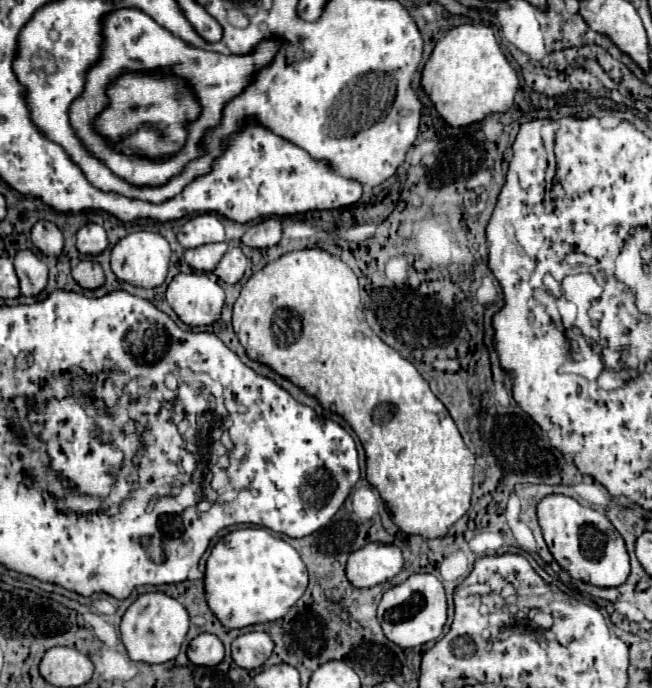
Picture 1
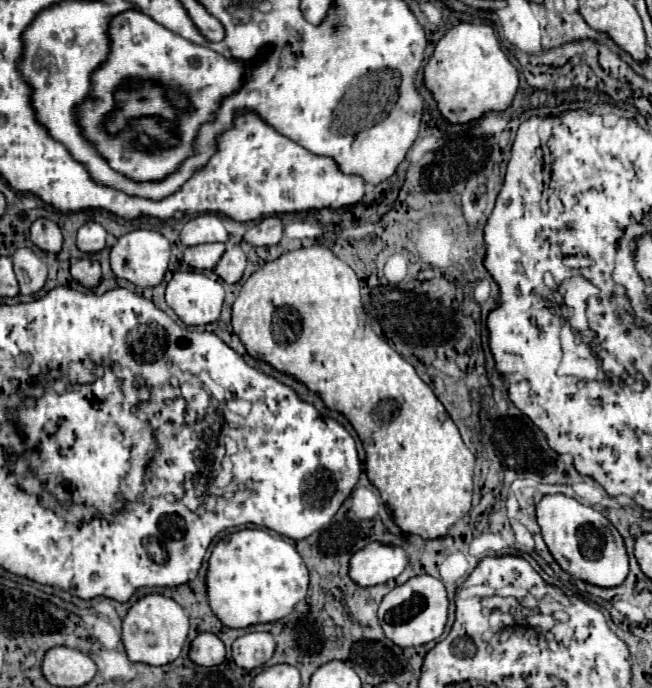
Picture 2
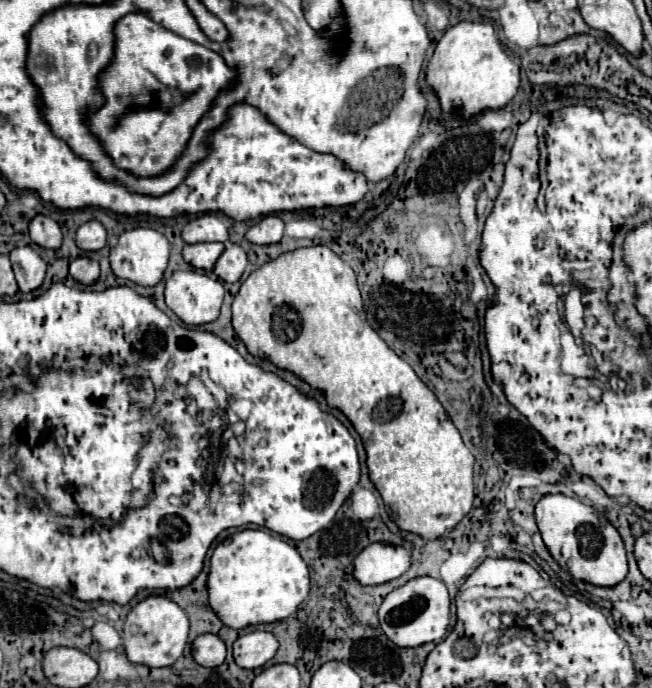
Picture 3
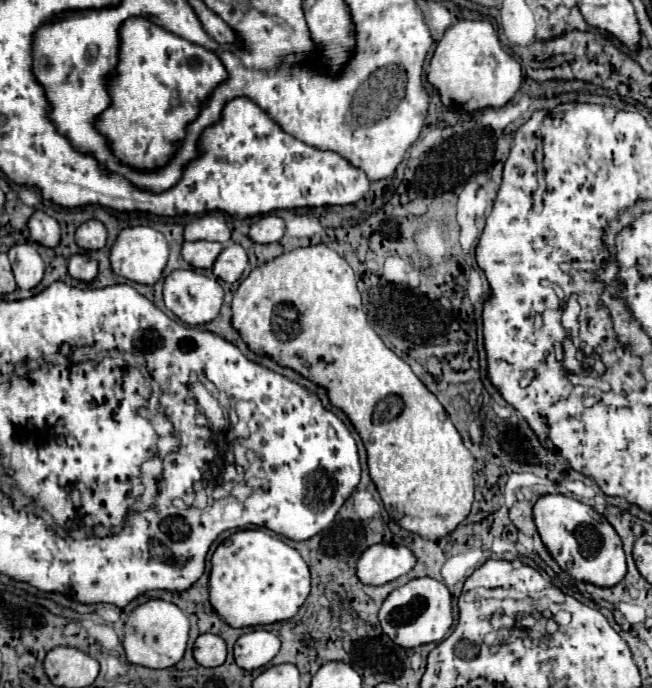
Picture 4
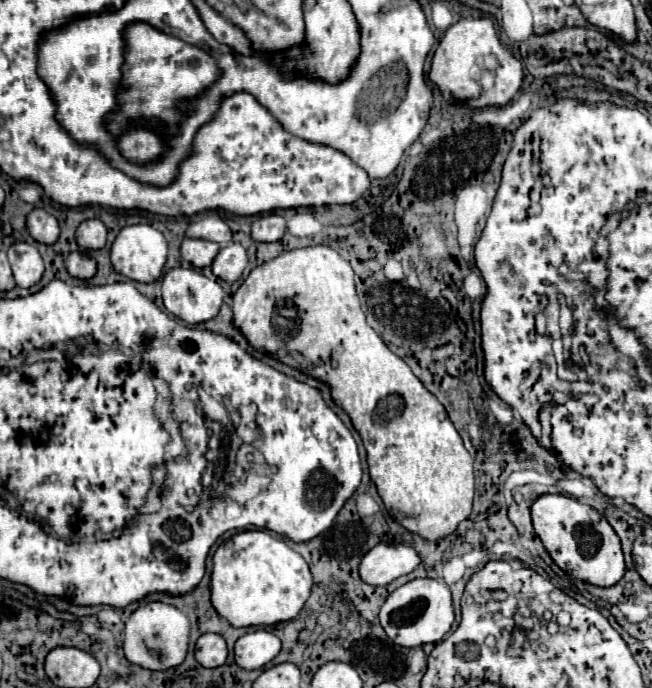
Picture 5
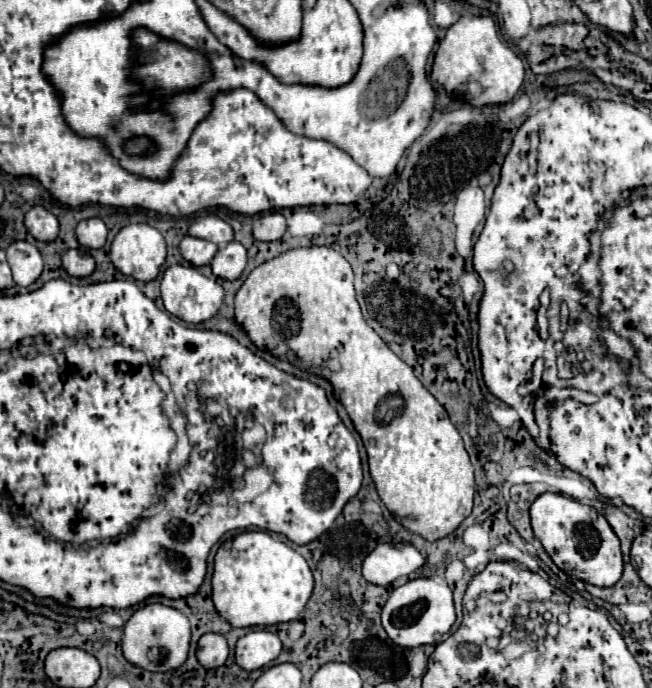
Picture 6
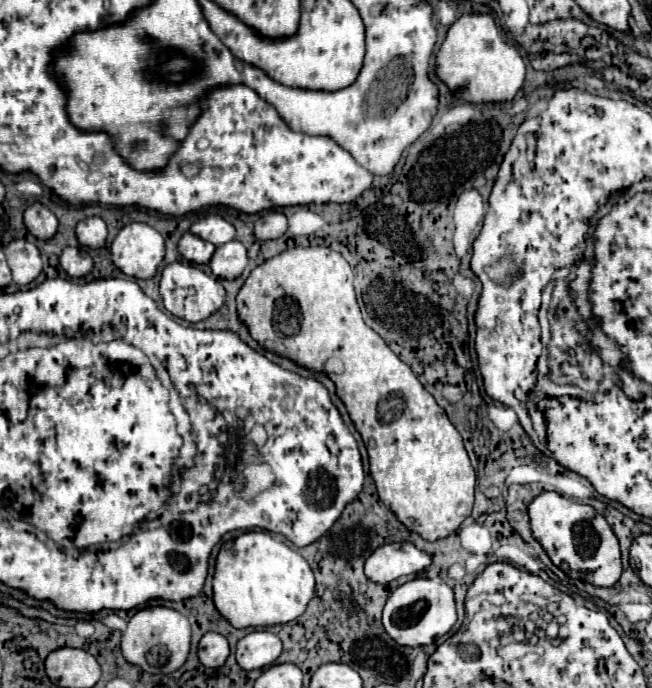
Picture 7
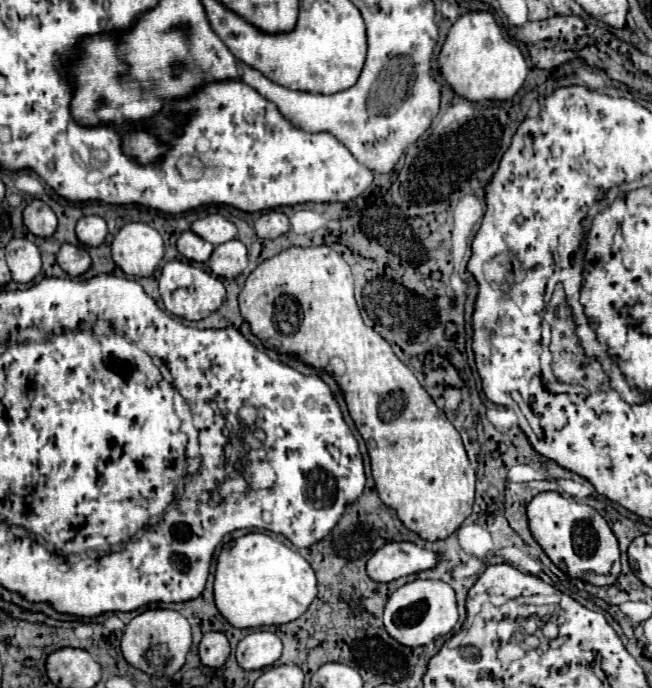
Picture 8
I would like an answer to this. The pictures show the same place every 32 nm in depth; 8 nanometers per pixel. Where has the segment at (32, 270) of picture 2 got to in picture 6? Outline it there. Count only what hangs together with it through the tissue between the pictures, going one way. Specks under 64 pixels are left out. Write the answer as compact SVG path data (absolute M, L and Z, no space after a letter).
M12 242L6 250L6 256L8 256L8 264L12 268L14 282L18 286L26 288L40 278L44 262L42 262L42 256L36 246L32 246L28 242Z

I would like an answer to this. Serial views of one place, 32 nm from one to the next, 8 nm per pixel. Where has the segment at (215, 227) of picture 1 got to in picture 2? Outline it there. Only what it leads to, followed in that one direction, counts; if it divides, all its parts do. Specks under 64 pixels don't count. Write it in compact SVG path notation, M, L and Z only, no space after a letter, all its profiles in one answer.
M200 214L188 220L180 232L184 246L198 246L206 242L228 242L226 228L216 214Z

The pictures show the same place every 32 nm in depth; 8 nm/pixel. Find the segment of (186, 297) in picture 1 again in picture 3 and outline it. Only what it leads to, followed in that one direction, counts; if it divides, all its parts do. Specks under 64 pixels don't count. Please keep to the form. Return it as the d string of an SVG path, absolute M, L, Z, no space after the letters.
M178 270L166 280L166 306L186 324L202 326L220 316L224 288L218 280L194 270Z

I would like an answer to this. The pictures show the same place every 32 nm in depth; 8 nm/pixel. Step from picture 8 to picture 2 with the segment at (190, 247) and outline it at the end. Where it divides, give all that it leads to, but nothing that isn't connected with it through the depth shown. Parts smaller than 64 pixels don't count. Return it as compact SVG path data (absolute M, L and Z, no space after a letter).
M200 244L184 250L184 260L196 270L212 270L220 256L224 254L226 244Z

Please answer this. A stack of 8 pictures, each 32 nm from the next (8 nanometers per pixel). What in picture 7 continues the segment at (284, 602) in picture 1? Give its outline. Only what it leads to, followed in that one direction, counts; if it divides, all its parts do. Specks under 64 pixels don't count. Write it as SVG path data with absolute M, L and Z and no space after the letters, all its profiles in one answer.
M244 532L228 546L222 546L214 568L216 610L234 628L274 626L296 620L314 596L314 576L308 562L268 532Z

